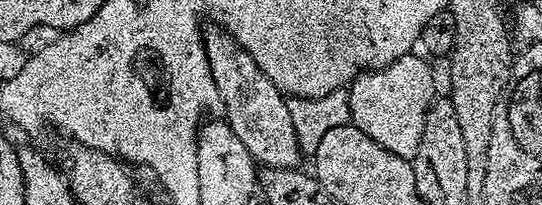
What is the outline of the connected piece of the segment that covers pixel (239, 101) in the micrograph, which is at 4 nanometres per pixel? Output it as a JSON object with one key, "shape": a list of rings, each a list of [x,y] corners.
{"shape":[[[212,25],[203,32],[204,48],[214,77],[214,83],[220,94],[219,106],[224,107],[222,118],[234,129],[238,141],[250,149],[252,158],[265,168],[299,168],[302,150],[299,139],[295,135],[294,124],[287,109],[288,99],[283,91],[279,91],[262,73],[262,69],[246,53],[242,45],[219,25]]]}

